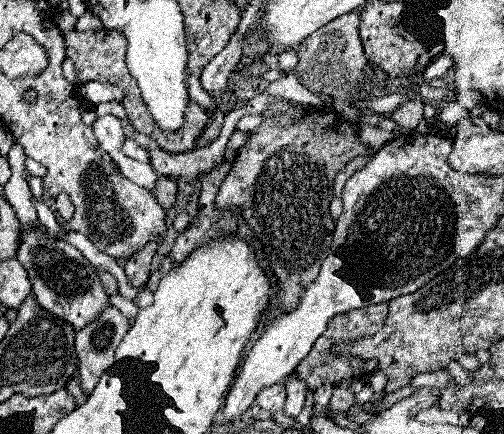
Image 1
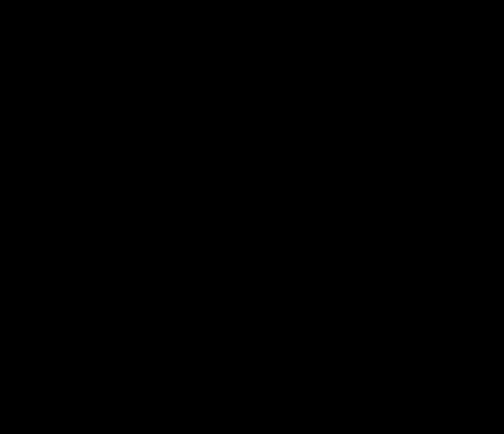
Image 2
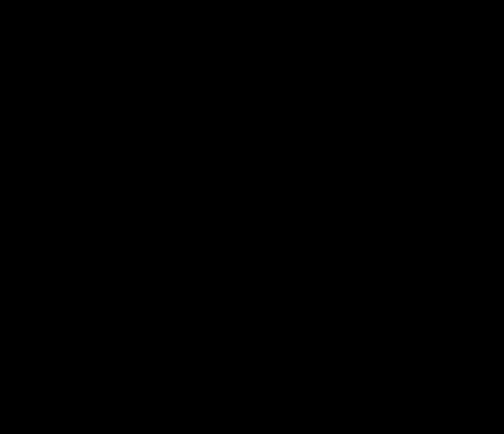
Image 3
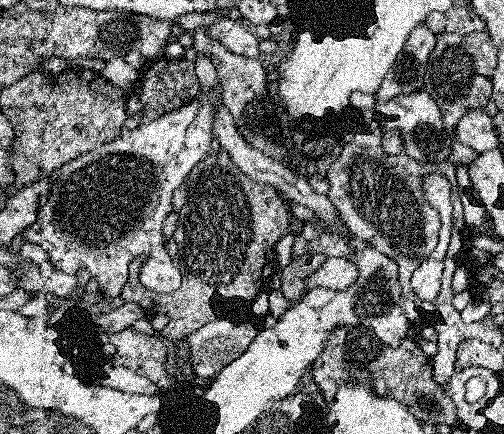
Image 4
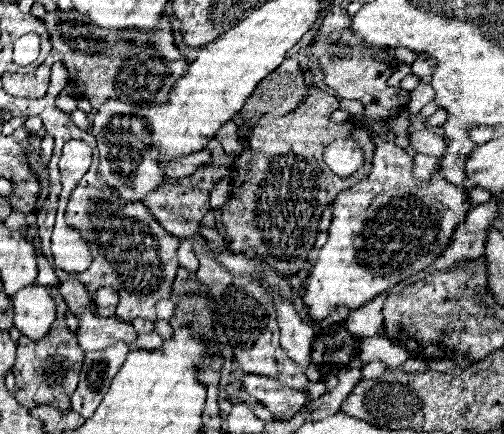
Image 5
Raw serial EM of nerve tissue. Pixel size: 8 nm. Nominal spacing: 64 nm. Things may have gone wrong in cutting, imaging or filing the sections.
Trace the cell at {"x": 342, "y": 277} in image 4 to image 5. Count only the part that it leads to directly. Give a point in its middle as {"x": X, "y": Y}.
{"x": 180, "y": 168}

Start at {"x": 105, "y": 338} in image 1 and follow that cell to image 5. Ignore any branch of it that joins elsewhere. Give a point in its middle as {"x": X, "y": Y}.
{"x": 100, "y": 367}

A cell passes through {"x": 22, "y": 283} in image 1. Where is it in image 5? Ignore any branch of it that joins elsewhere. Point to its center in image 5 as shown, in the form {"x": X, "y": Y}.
{"x": 36, "y": 311}

